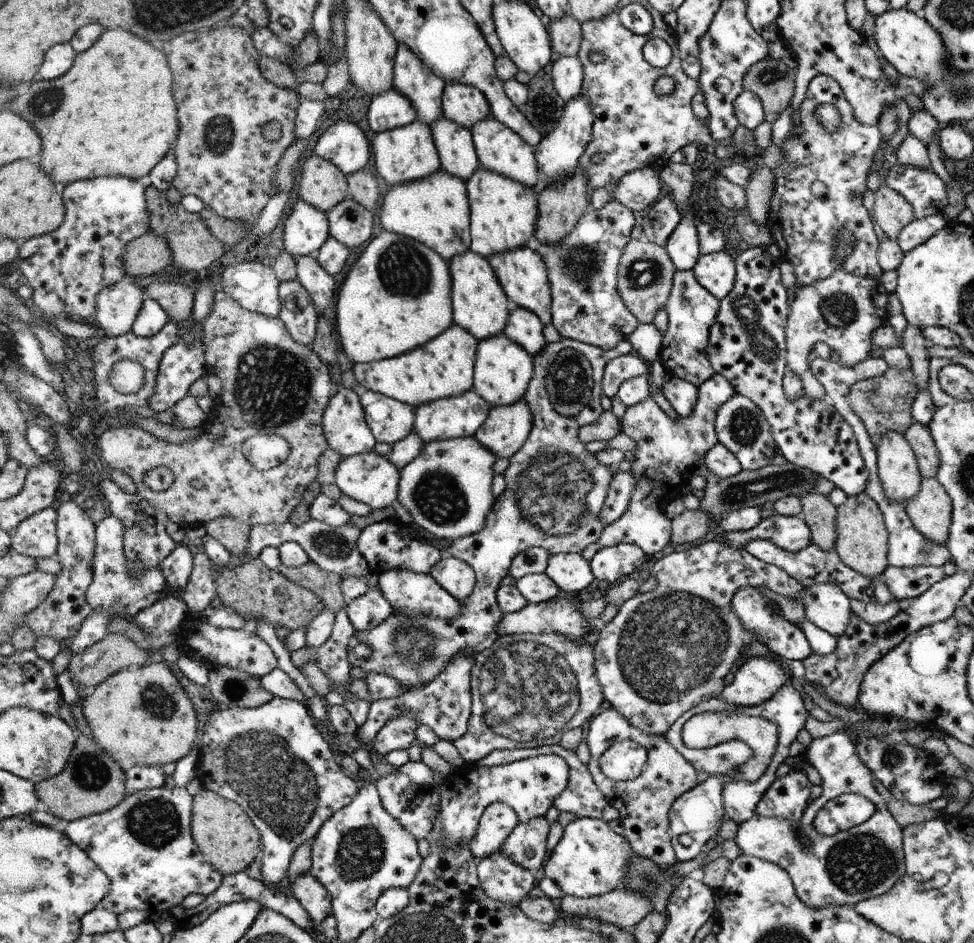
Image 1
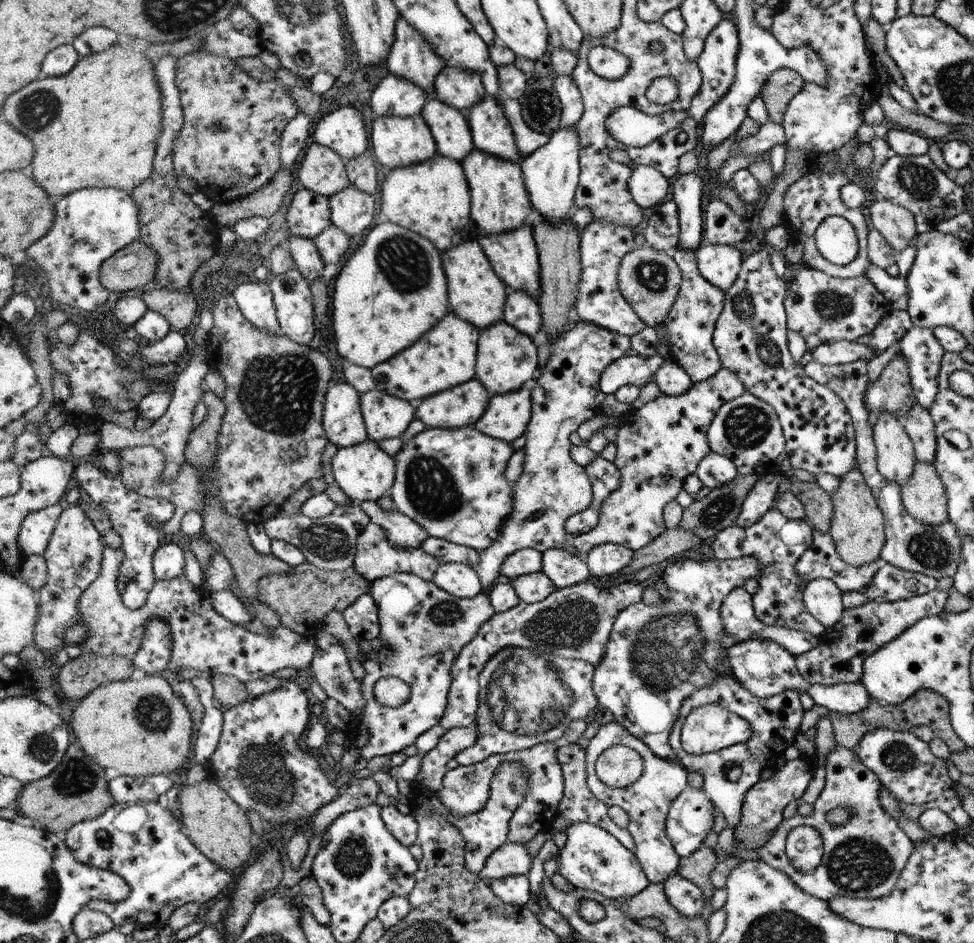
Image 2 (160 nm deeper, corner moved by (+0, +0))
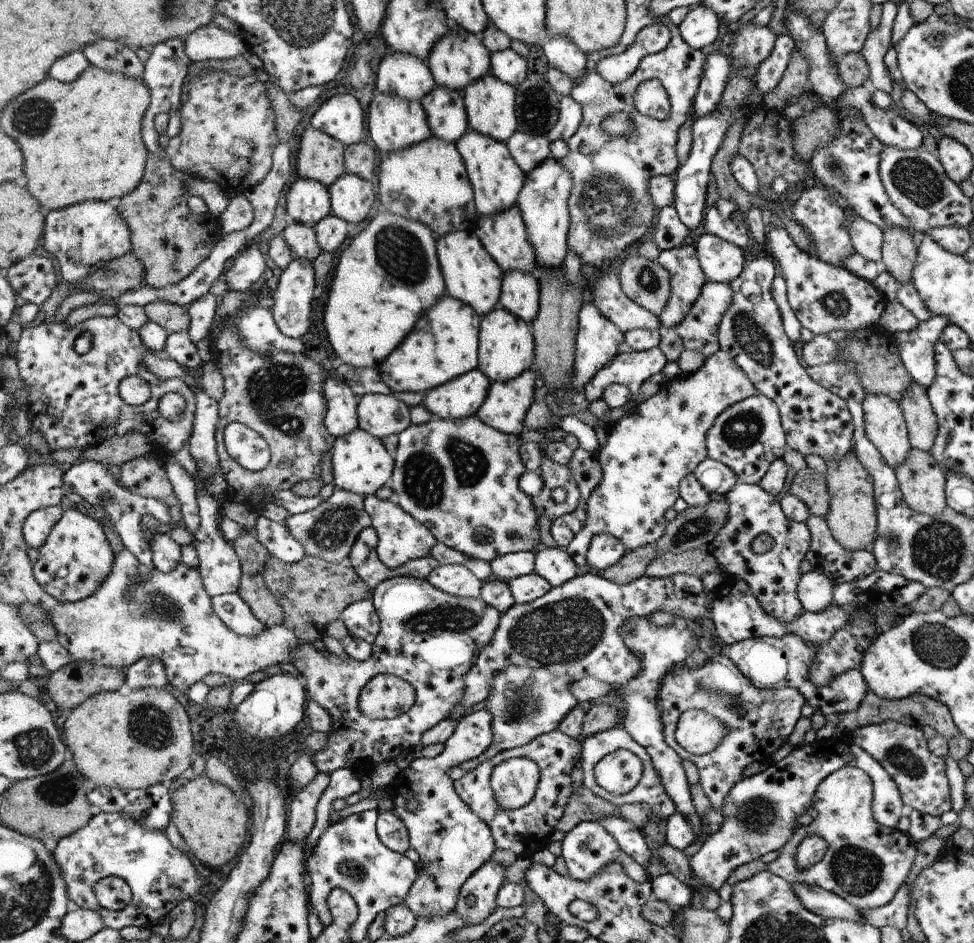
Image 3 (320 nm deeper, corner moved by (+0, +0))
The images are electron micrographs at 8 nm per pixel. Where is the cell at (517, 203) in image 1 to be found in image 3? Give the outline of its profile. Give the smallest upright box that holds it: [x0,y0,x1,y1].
[457,128,526,215]

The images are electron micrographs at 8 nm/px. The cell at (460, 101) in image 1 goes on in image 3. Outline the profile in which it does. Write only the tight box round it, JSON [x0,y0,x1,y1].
[426,26,491,93]

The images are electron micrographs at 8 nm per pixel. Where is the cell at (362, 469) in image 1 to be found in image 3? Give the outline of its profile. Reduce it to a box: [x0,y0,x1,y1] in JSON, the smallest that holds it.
[331,427,395,497]

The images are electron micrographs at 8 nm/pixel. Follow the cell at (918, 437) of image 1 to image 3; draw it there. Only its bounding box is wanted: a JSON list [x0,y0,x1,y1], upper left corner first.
[900,380,938,451]

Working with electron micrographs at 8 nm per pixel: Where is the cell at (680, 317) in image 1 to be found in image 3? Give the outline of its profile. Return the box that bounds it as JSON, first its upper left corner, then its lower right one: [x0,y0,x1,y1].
[674,281,734,360]

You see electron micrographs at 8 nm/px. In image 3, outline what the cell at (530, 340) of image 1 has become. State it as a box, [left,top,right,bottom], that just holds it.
[499,269,540,324]

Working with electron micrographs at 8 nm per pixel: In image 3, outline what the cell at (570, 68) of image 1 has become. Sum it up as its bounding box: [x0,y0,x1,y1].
[547,95,583,142]

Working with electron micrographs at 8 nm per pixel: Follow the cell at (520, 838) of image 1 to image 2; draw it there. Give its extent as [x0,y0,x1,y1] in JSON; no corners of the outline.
[477,842,531,884]

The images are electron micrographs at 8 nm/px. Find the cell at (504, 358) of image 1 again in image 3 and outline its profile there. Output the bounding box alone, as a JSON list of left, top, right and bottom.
[478,306,535,382]

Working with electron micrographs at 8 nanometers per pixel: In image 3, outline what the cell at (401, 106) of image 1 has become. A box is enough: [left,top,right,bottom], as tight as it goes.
[376,50,436,101]

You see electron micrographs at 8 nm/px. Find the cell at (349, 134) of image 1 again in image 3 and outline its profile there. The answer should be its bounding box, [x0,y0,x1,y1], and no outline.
[310,93,364,144]

